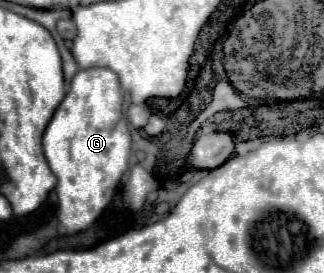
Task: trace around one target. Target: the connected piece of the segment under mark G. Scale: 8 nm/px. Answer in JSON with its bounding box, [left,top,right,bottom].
[43,68,131,234]

